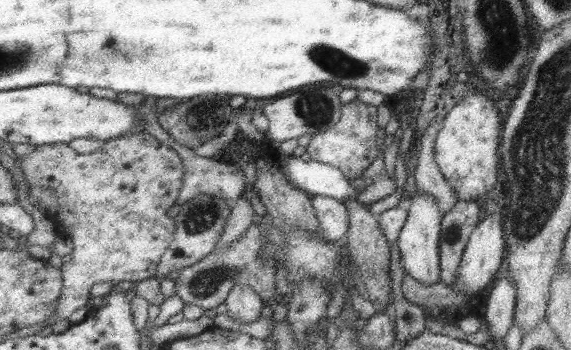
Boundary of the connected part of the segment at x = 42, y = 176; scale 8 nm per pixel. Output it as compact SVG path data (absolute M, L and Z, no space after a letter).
M138 132L104 141L90 154L76 153L69 144L56 143L37 146L30 154L17 157L17 165L30 186L29 199L45 208L60 225L60 233L73 240L72 260L61 266L64 290L55 312L56 320L69 319L74 312L83 313L90 296L88 290L96 282L133 283L154 276L159 258L172 242L175 230L175 220L166 215L166 210L176 203L184 177L182 160L172 148L146 132Z

